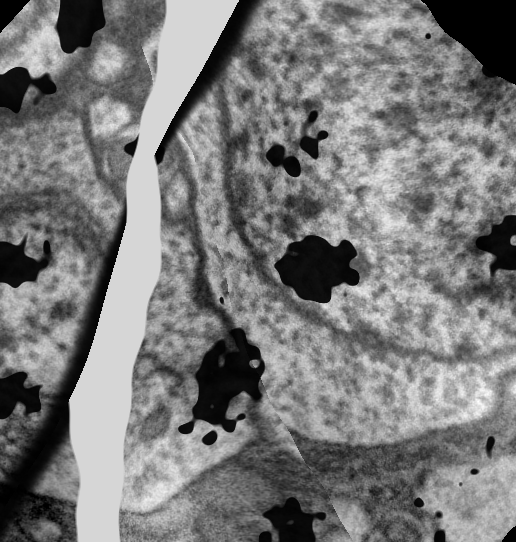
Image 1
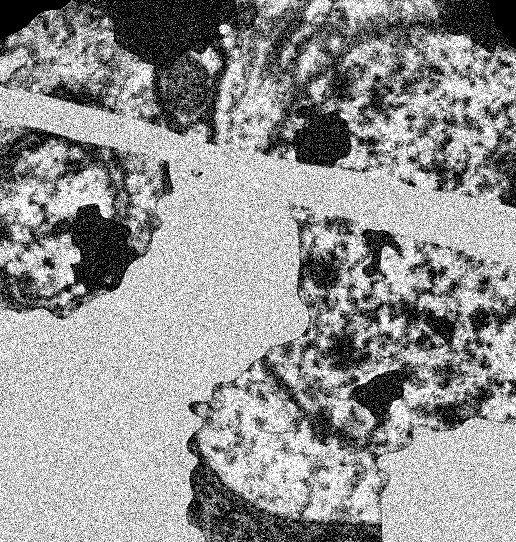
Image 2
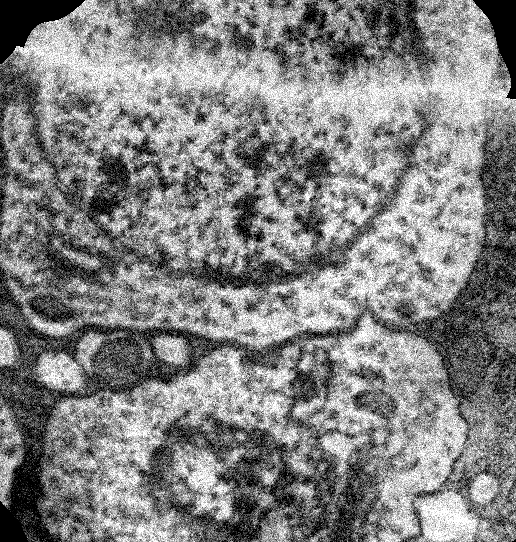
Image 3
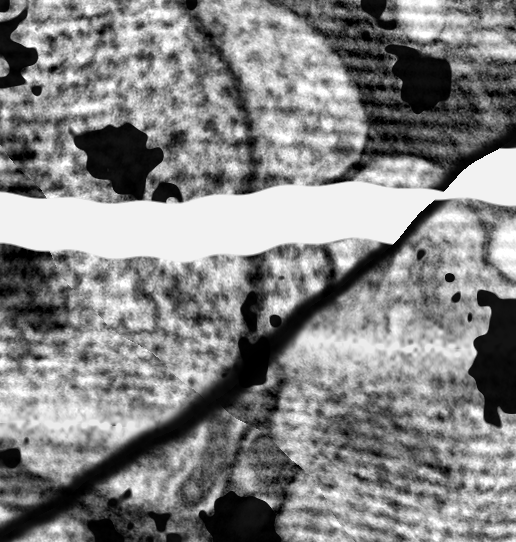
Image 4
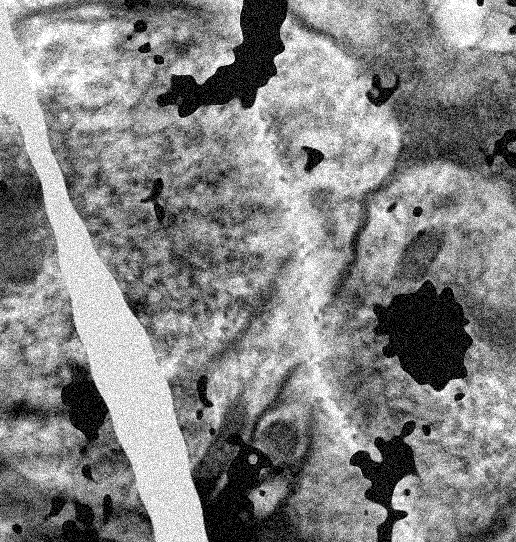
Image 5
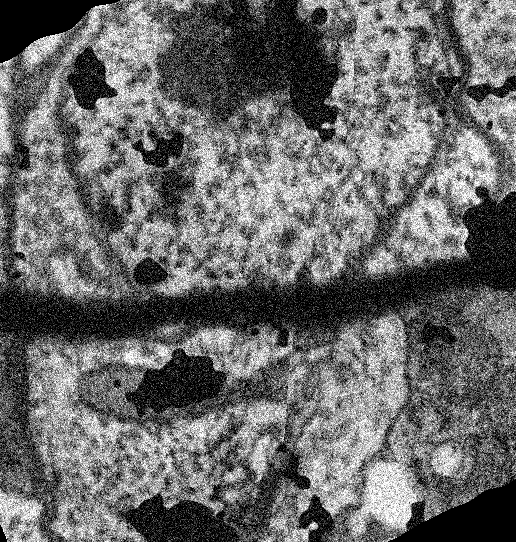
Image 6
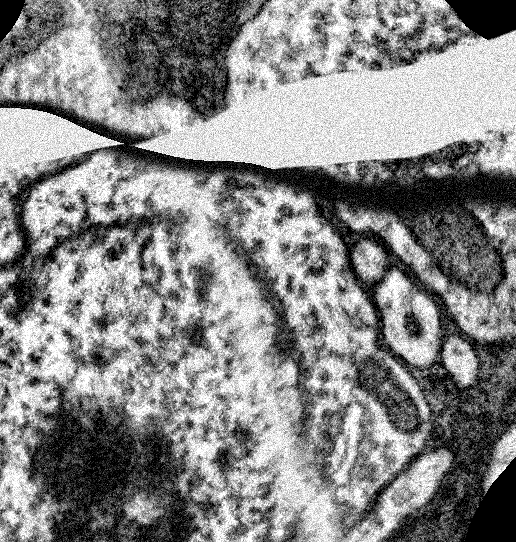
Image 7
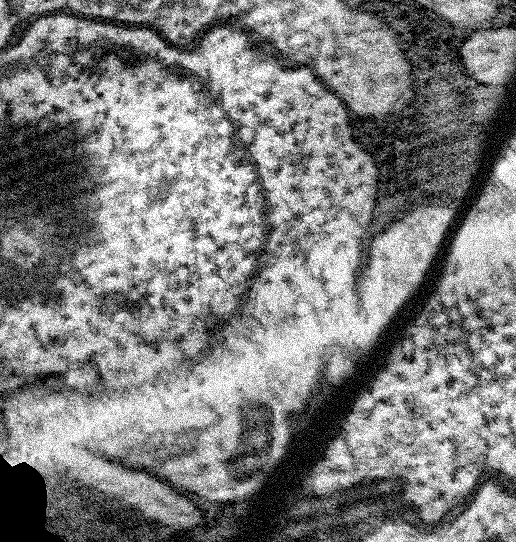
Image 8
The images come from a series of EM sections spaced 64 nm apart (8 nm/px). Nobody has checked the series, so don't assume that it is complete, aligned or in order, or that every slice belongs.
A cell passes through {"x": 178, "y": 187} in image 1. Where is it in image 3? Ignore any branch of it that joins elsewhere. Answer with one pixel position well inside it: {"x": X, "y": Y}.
{"x": 174, "y": 350}

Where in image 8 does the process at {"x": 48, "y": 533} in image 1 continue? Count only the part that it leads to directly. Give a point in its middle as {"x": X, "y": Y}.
{"x": 508, "y": 167}

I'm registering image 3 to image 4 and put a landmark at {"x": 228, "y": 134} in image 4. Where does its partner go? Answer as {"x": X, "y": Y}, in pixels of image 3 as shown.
{"x": 351, "y": 210}

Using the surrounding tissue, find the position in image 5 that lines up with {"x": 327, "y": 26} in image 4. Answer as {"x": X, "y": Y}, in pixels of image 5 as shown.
{"x": 363, "y": 44}

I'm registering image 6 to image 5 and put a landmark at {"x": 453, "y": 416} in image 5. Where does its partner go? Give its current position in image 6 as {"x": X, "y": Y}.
{"x": 170, "y": 494}

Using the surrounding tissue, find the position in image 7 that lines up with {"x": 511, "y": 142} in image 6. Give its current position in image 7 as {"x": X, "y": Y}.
{"x": 4, "y": 193}

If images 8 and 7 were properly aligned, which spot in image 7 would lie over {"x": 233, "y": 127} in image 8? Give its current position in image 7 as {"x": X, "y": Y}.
{"x": 116, "y": 229}

